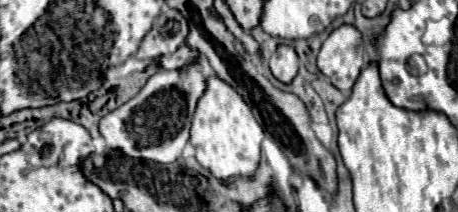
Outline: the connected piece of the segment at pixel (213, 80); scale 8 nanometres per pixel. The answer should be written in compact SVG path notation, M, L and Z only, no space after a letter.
M217 75L207 77L207 89L197 103L191 123L191 143L195 147L197 161L221 181L233 175L253 175L259 165L261 141L263 129L253 117L251 107L241 99L241 95Z

